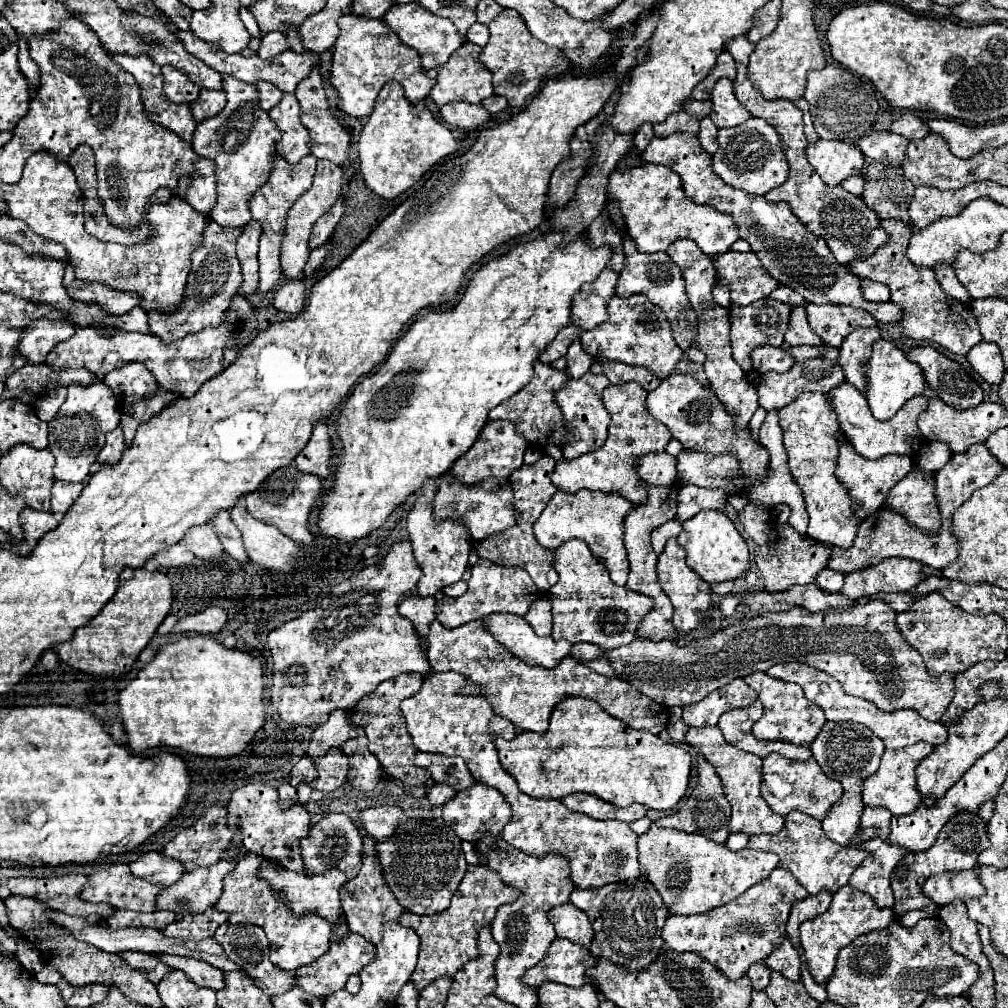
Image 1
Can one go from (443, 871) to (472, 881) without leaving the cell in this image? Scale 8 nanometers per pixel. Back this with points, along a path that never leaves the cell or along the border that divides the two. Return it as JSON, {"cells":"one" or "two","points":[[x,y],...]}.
{"cells":"two","points":[[406,911],[420,915],[435,915],[447,910],[453,894],[457,891],[465,875],[468,864]]}

